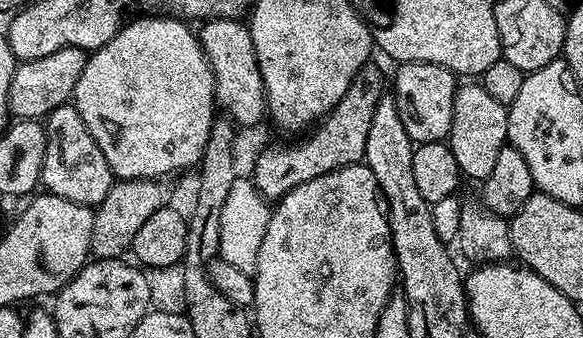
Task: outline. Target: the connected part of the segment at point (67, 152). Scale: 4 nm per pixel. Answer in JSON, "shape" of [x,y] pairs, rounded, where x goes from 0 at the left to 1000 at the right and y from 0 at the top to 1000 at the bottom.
{"shape":[[[125,305],[105,308],[75,346],[79,370],[79,441],[72,494],[70,553],[84,577],[101,580],[117,598],[165,609],[178,598],[185,562],[199,538],[196,500],[185,491],[178,444],[165,432],[165,408],[151,396],[144,349],[127,322]]]}

